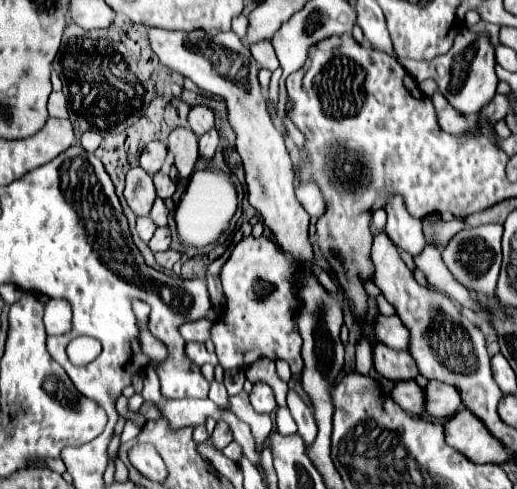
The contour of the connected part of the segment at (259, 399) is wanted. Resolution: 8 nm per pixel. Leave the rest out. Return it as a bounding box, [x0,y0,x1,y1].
[249,382,277,414]

